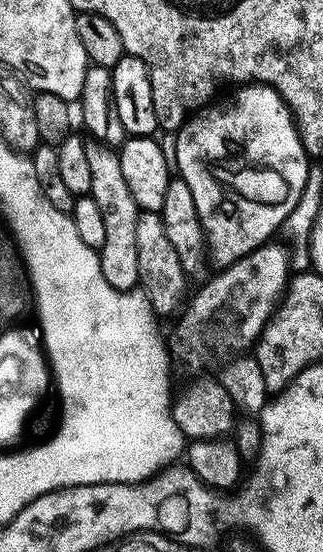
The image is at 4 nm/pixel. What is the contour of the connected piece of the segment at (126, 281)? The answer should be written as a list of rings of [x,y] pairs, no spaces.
[[[95,139],[85,140],[84,146],[90,166],[90,195],[98,203],[106,231],[106,240],[98,250],[102,275],[106,275],[106,281],[115,289],[135,290],[140,283],[137,228],[142,211],[134,203],[134,195],[130,195],[130,186],[122,175],[119,152]]]

